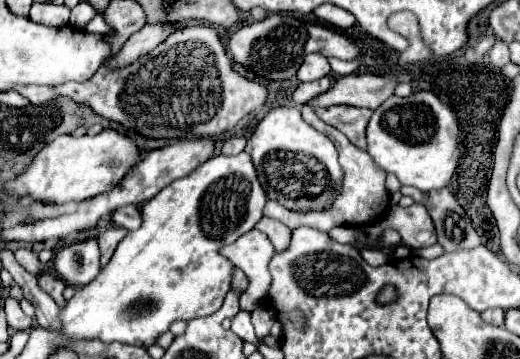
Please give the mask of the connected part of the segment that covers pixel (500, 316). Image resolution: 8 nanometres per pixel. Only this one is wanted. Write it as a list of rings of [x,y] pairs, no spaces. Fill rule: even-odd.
[[[502,308],[486,310],[486,312],[482,312],[482,318],[484,318],[484,322],[488,322],[488,324],[502,326],[502,324],[504,324],[504,310],[502,310]]]

